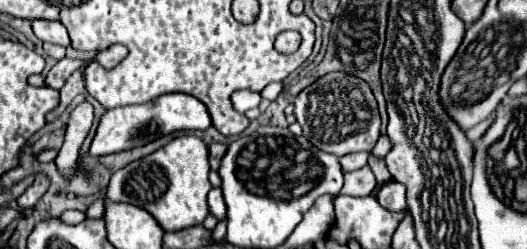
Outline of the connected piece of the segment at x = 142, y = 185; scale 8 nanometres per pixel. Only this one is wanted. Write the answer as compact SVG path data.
M179 135L165 147L153 151L151 155L133 161L119 169L109 185L105 197L119 203L131 203L155 217L163 231L181 231L193 225L201 225L209 215L207 193L209 183L209 161L207 145L195 135Z

